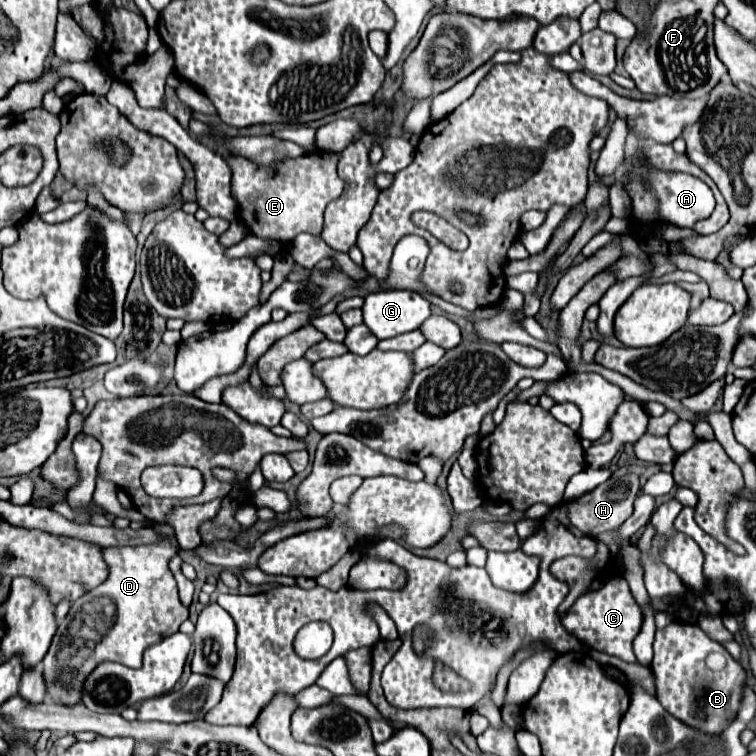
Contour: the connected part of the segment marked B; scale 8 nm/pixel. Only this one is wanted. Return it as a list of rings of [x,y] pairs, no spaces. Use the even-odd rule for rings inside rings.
[[[675,621],[665,629],[657,629],[653,649],[655,657],[651,663],[651,671],[655,675],[659,703],[673,717],[687,723],[689,727],[695,727],[707,735],[721,735],[741,707],[743,689],[747,683],[747,673],[741,663],[737,663],[721,643],[709,639],[699,625],[689,625],[681,621]],[[713,651],[719,651],[727,657],[727,665],[723,671],[707,669],[705,657]]]

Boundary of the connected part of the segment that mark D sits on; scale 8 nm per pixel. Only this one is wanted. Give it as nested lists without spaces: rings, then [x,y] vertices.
[[[155,525],[155,531],[159,539],[151,545],[107,547],[103,551],[109,565],[107,581],[71,605],[43,659],[43,679],[49,701],[59,701],[61,705],[81,703],[83,681],[103,661],[139,669],[143,651],[177,633],[179,625],[189,617],[189,609],[179,601],[177,583],[169,569],[171,557],[177,555],[175,529]]]

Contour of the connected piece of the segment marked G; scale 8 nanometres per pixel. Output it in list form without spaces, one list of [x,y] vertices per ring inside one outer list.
[[[379,291],[365,297],[363,323],[379,339],[415,331],[431,315],[431,303],[415,291]]]

